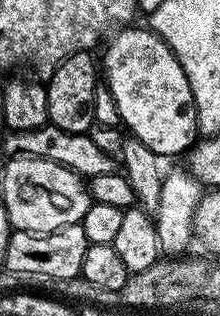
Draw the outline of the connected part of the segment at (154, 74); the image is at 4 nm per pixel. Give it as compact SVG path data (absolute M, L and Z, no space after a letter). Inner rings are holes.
M147 27L135 28L120 28L106 42L103 61L101 57L105 87L113 95L120 122L124 126L127 124L126 132L130 136L141 139L149 151L163 159L186 154L197 141L195 104L189 79L185 79L185 71L181 71L181 63L171 48L156 33Z

